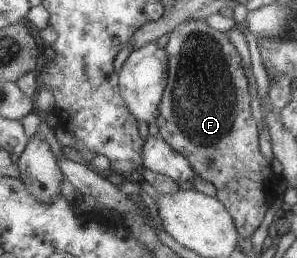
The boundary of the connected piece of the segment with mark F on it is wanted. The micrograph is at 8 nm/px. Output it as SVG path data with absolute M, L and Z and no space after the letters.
M200 19L179 23L169 33L164 51L167 57L167 81L155 124L167 146L187 159L195 174L211 183L216 190L216 199L225 207L237 233L249 238L259 227L267 209L277 197L279 177L274 175L270 163L258 149L258 129L250 112L250 97L247 79L241 59L225 33L211 29Z

